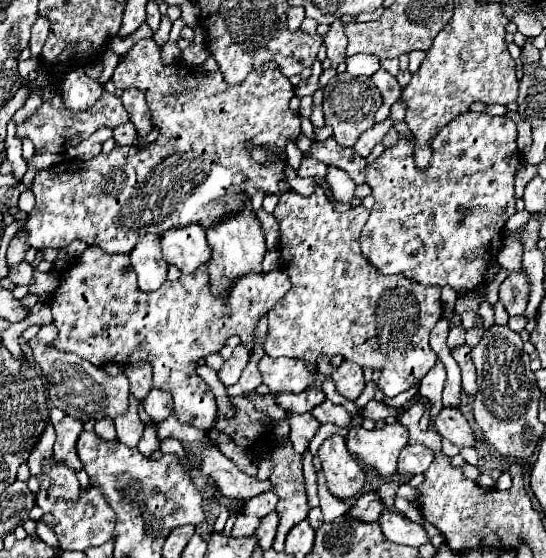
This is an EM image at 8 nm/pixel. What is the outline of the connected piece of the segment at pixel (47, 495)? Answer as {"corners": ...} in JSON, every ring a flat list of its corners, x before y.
{"corners":[[54,460,50,464,44,464,44,480,40,482,36,504,44,512,50,512,56,500,76,500,76,496,80,496,76,472]]}

